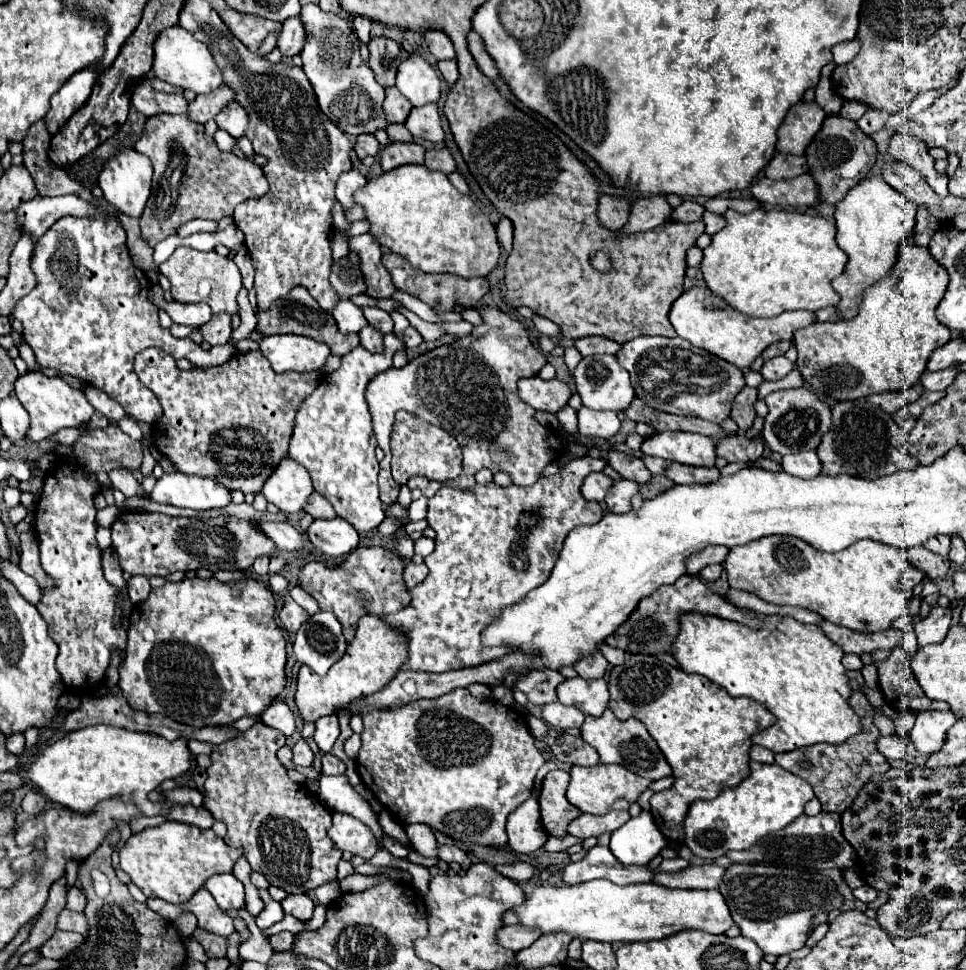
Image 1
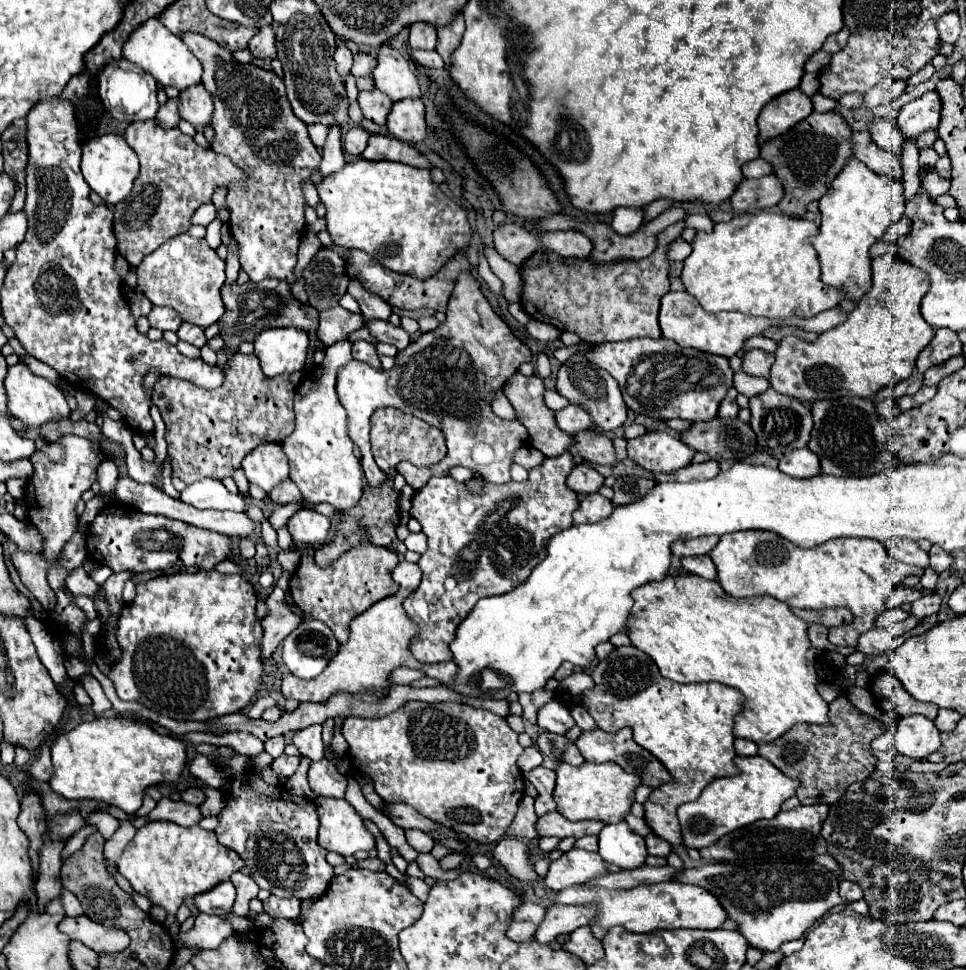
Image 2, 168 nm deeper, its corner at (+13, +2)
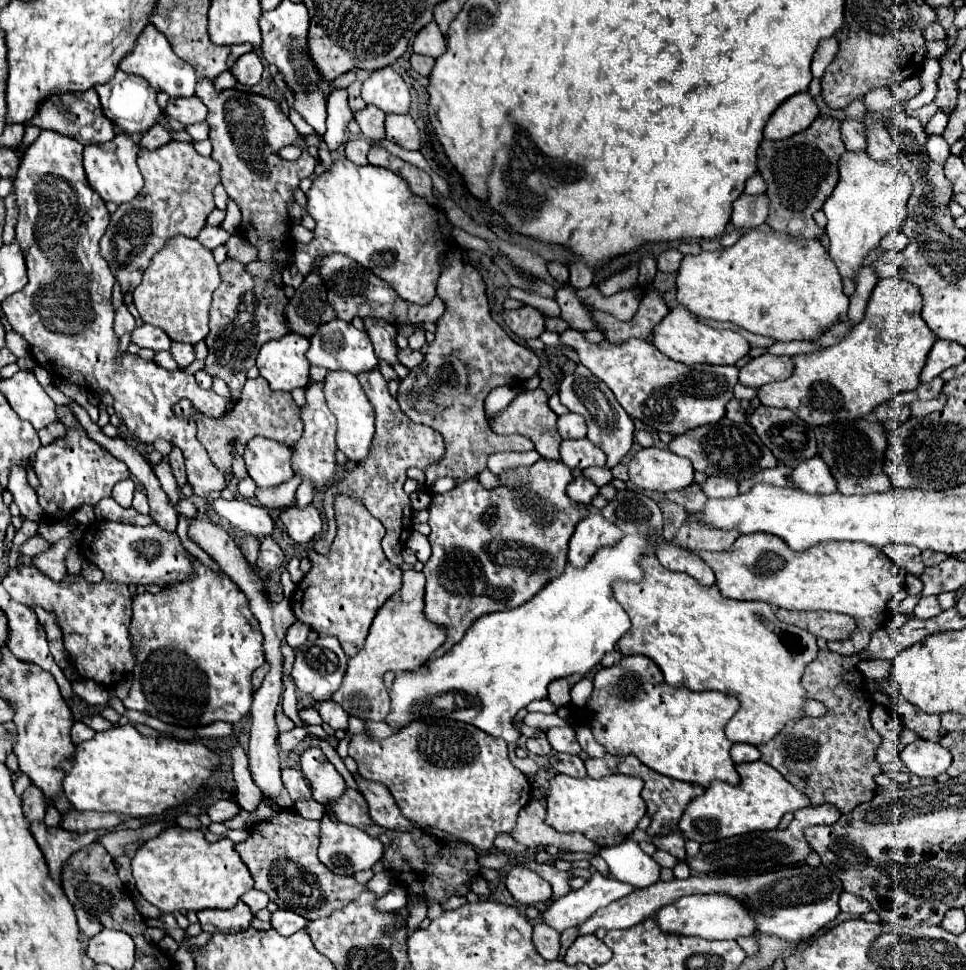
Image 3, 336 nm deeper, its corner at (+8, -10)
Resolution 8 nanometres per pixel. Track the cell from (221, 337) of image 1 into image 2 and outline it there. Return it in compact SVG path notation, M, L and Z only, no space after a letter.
M180 324L180 328L176 330L176 334L178 334L178 338L180 340L184 340L184 342L188 342L188 344L192 344L192 346L196 346L196 348L202 348L204 344L206 344L206 338L204 338L204 330L200 330L200 328L196 328L196 326L192 326L192 324Z

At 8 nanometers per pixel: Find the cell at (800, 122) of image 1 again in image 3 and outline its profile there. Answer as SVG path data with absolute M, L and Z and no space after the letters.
M799 92L785 100L769 118L763 136L765 140L785 140L797 132L803 132L819 116L819 108L809 92Z

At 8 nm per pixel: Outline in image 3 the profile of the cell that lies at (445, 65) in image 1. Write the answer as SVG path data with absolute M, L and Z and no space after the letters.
M411 54L411 66L413 66L413 70L417 70L423 76L429 76L429 72L433 70L433 64L435 64L435 60L429 58L429 56Z

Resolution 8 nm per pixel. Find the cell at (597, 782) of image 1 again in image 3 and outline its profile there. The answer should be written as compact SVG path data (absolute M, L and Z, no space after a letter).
M557 774L549 782L549 800L545 822L557 832L581 832L599 846L613 846L623 842L645 816L647 806L641 798L643 780L623 774L611 774L601 780L593 778L573 778L567 774Z

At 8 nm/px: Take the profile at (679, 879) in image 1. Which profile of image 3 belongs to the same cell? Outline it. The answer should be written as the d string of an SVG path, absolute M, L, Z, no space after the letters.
M595 872L583 888L573 890L569 896L553 902L543 914L543 922L557 932L563 932L565 928L581 924L599 908L605 908L611 902L627 896L631 890L635 890L631 884L619 882L615 878L605 878L601 872Z

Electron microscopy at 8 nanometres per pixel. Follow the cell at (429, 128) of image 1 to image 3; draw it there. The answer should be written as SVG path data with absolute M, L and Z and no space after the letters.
M389 114L385 120L387 140L405 148L405 150L419 150L421 148L421 134L415 120L409 114Z

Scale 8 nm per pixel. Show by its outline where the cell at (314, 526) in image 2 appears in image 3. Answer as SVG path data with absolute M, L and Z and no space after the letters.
M291 506L281 512L281 520L287 528L287 534L297 544L309 544L323 530L323 520L315 506L307 506L303 510Z

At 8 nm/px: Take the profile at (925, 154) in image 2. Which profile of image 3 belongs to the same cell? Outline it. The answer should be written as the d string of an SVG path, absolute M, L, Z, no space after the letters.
M931 136L927 140L927 154L929 154L929 158L933 162L943 164L949 158L949 146L947 146L947 142L941 136Z

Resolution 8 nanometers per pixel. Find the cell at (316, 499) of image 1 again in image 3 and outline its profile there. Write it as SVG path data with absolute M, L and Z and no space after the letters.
M295 474L287 484L281 484L281 486L275 486L275 488L257 488L255 498L265 508L283 510L283 508L289 508L289 506L295 504L295 492L297 492L299 484L301 484L301 478L298 474Z

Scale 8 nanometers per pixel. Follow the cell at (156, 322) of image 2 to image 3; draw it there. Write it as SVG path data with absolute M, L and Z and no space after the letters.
M151 324L137 326L133 330L133 342L139 344L141 348L151 348L155 352L171 348L171 338L167 336L167 332L161 332L161 328L151 326Z

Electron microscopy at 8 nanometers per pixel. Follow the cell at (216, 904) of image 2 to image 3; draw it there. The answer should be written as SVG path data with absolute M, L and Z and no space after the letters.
M239 900L235 908L229 910L201 910L197 912L199 924L205 932L217 934L217 932L241 932L249 928L249 922L253 918L251 910Z

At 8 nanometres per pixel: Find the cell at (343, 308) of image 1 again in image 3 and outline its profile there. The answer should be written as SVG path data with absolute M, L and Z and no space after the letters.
M337 318L333 322L321 324L321 328L311 336L311 348L307 350L307 360L311 362L311 366L321 366L327 370L345 370L351 374L377 368L377 356L373 352L373 344L367 332L357 330L353 324Z

